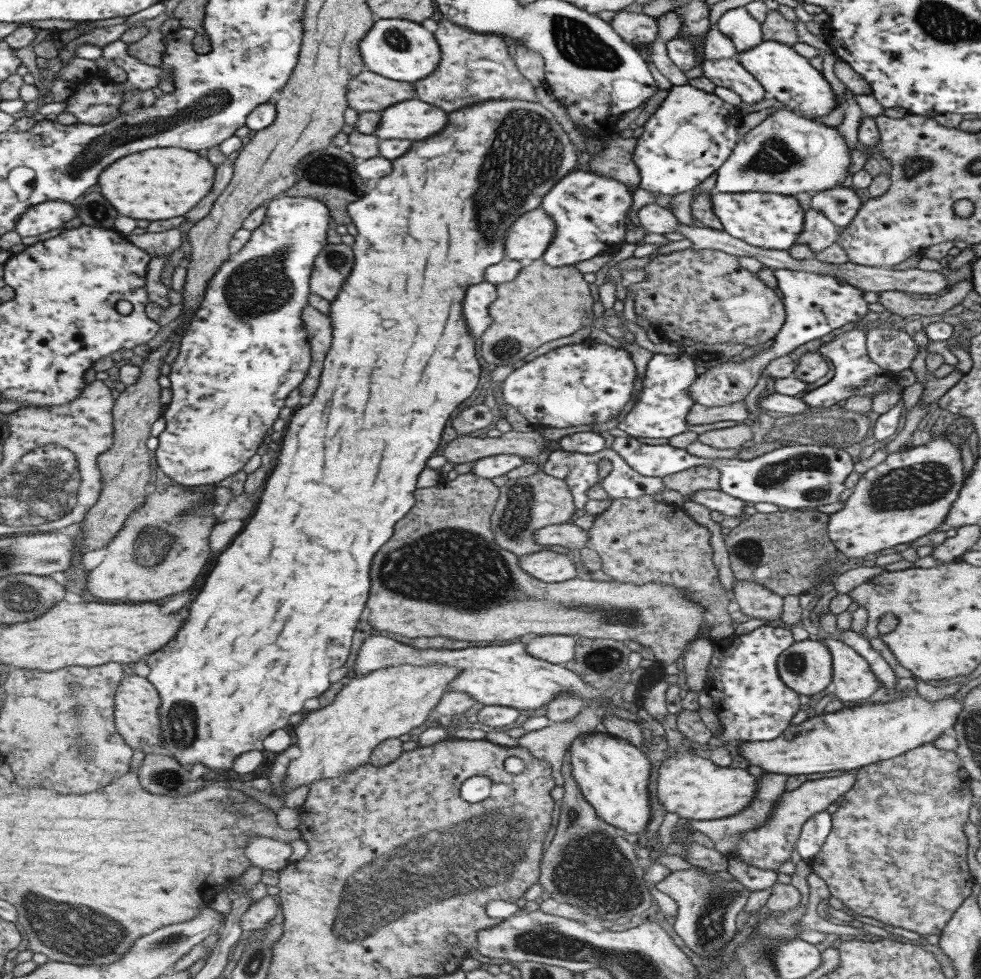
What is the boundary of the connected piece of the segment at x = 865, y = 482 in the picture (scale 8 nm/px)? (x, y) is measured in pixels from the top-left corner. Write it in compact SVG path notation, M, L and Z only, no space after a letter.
M935 436L927 444L887 455L883 462L861 473L851 496L843 502L843 508L828 516L827 537L836 550L849 560L867 559L885 553L897 544L911 543L941 526L964 481L958 447L942 436Z

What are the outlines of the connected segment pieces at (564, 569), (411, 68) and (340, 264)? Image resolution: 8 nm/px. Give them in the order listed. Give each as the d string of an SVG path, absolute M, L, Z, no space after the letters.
M539 550L521 556L518 560L523 572L541 582L563 582L577 576L575 567L567 556L551 550Z
M380 19L359 40L359 57L366 71L400 83L415 83L433 72L439 62L439 48L431 32L419 23L402 19Z
M325 243L314 257L308 278L309 291L331 302L353 266L352 250L343 243Z

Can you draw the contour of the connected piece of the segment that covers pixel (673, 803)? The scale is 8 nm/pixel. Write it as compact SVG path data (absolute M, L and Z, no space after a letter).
M669 751L670 755L657 768L657 786L655 796L665 812L675 812L677 816L688 820L717 820L738 813L750 803L756 791L758 776L754 770L740 770L739 768L721 768L715 766L709 759L694 754Z

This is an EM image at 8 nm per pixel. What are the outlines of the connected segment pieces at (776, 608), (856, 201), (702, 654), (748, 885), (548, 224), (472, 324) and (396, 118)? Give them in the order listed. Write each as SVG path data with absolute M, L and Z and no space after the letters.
M735 580L732 596L745 616L767 620L773 625L777 623L782 604L782 597L778 593L763 588L757 581Z
M835 187L813 192L809 208L818 210L837 226L847 227L862 203L855 189Z
M699 636L693 642L686 645L682 654L684 683L689 691L700 691L704 688L706 668L712 653L710 640Z
M734 855L728 856L727 861L726 870L748 891L757 892L757 890L769 889L776 882L776 873L773 870L755 868L750 864L745 864L738 856Z
M542 208L524 212L506 230L503 240L505 258L517 261L525 259L528 262L539 259L550 244L555 230L554 222Z
M481 281L479 284L473 284L467 288L465 298L463 298L463 318L467 320L466 325L470 336L477 340L483 334L483 331L491 324L492 318L487 314L487 306L491 304L491 300L495 300L495 286L490 282Z
M415 98L392 104L379 112L379 120L375 130L372 132L380 141L388 138L397 138L399 140L423 140L427 136L433 136L436 132L442 130L446 124L447 112L437 108L432 104L427 104Z

